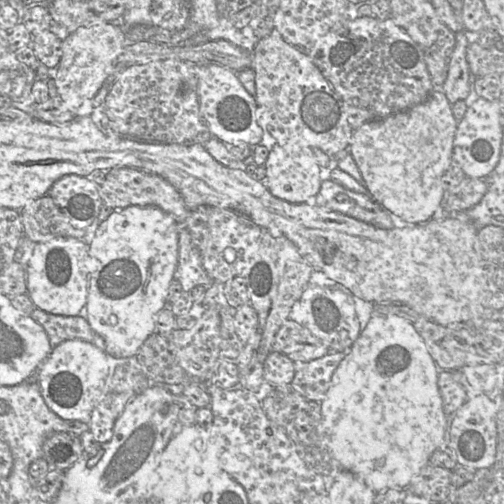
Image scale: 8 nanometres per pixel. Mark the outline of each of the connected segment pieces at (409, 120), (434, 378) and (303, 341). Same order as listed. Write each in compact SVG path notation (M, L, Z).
M438 89L427 100L420 104L414 105L410 109L393 115L389 118L367 121L356 133L354 139L354 157L363 174L365 180L368 182L369 191L380 202L399 219L408 224L427 224L432 222L442 211L443 203L446 197L446 193L450 193L446 190L446 174L454 158L454 149L456 144L456 135L458 132L457 122L452 112L452 105L447 101L444 94Z
M373 315L366 328L348 349L345 358L335 370L328 391L320 402L323 421L323 440L333 460L340 468L350 471L359 477L374 492L384 489L407 489L412 479L429 464L430 455L444 444L444 436L447 431L448 417L443 409L442 397L438 387L439 369L433 360L428 348L414 327L410 318L397 315Z
M289 319L278 330L272 350L286 355L293 362L308 362L329 353L329 349L318 337Z

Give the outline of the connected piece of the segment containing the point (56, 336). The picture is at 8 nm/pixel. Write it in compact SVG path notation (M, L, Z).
M35 308L29 316L45 329L52 347L72 339L94 343L95 333L86 318L80 315L55 315Z

